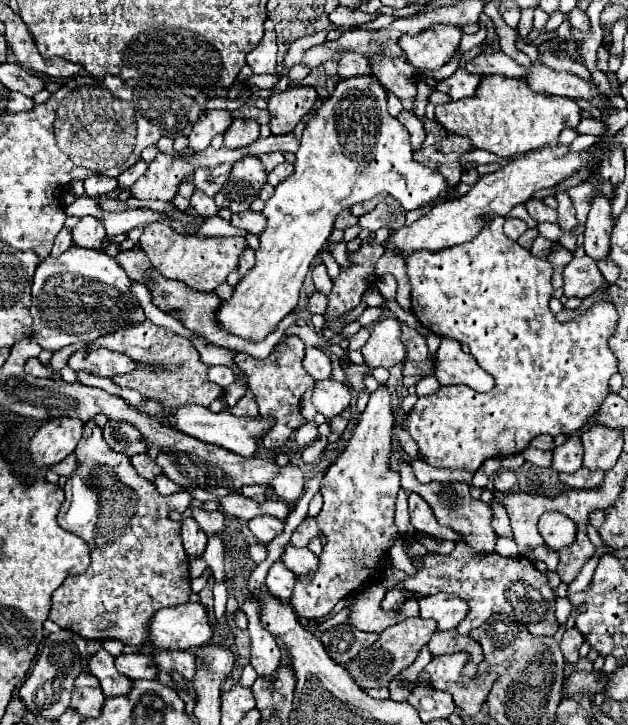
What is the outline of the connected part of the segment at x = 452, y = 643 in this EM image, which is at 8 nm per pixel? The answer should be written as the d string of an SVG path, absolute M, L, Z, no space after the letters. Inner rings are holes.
M456 629L454 631L438 631L430 639L428 647L430 647L432 655L448 655L448 653L458 653L458 651L468 653L470 661L462 669L462 675L466 675L466 677L474 677L476 667L482 661L482 647L474 639L456 633Z

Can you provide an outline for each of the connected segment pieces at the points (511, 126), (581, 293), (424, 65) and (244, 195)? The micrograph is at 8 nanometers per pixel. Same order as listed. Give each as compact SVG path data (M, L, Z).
M486 75L484 81L480 81L480 89L476 89L476 97L436 107L436 121L448 133L468 137L472 147L486 149L500 157L514 157L542 145L558 143L560 131L564 127L576 127L580 119L580 107L574 99L534 93L526 81L502 75Z
M586 255L582 259L574 257L564 269L564 295L566 297L586 299L594 291L604 291L604 289L608 289L606 279L602 277L596 263L588 259Z
M436 25L420 35L402 35L400 47L410 65L418 71L436 71L446 65L460 45L462 33L458 27Z
M244 157L234 163L234 169L222 189L228 201L252 203L266 183L266 171L258 157Z

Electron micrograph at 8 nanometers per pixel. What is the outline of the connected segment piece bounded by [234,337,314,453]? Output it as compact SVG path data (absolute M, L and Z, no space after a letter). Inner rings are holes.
M288 337L284 343L276 345L266 359L254 359L242 353L238 353L234 359L236 365L248 377L248 385L256 399L260 417L274 419L274 425L264 435L264 449L270 453L280 451L286 445L286 441L292 437L292 433L304 425L304 417L300 415L300 397L304 395L304 391L308 391L314 385L314 379L302 369L302 357L304 357L302 339Z

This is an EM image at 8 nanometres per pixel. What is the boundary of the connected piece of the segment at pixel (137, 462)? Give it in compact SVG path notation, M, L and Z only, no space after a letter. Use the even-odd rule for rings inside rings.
M136 455L136 457L132 457L132 467L136 469L136 473L138 473L140 477L148 479L150 483L154 483L154 479L156 479L160 473L164 473L164 471L156 465L156 461L150 459L148 455Z

